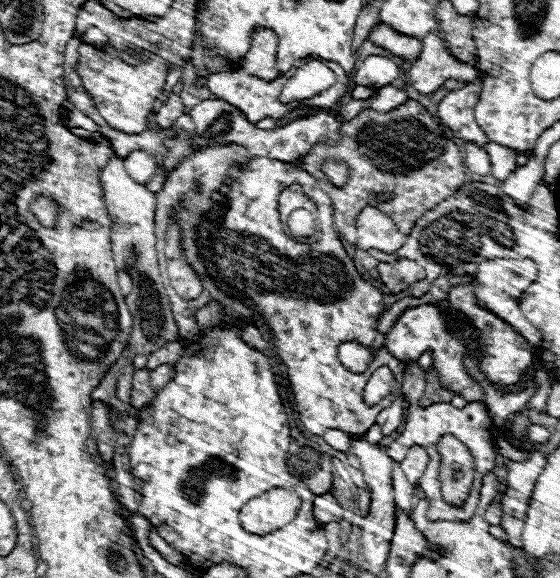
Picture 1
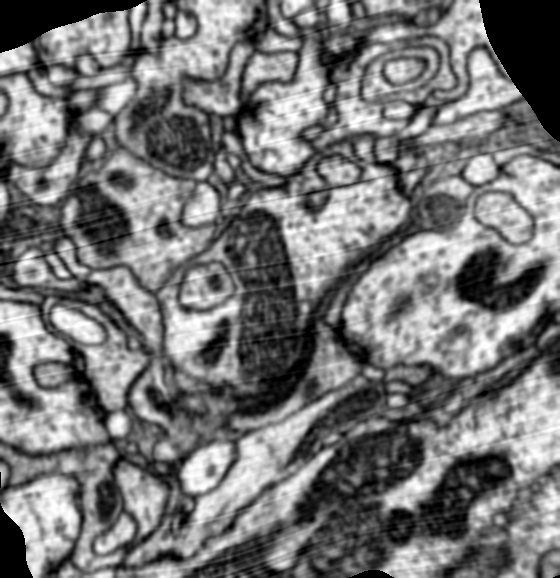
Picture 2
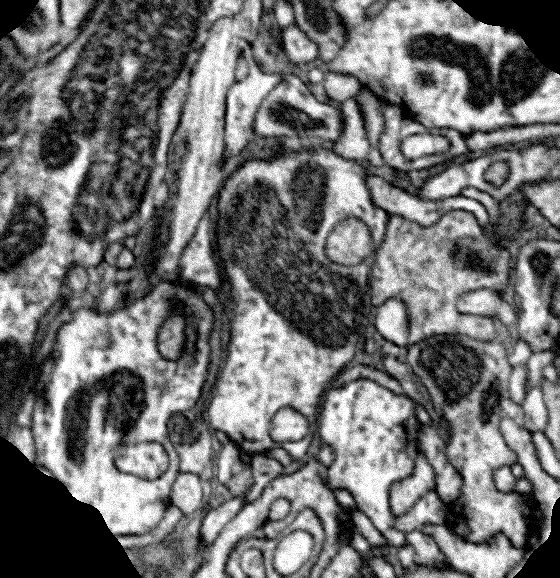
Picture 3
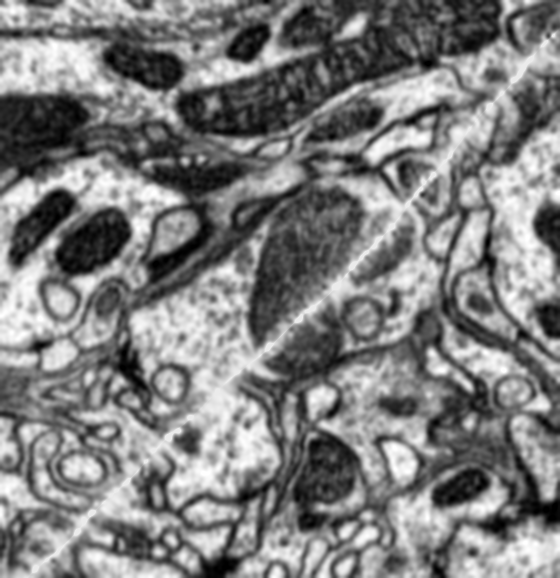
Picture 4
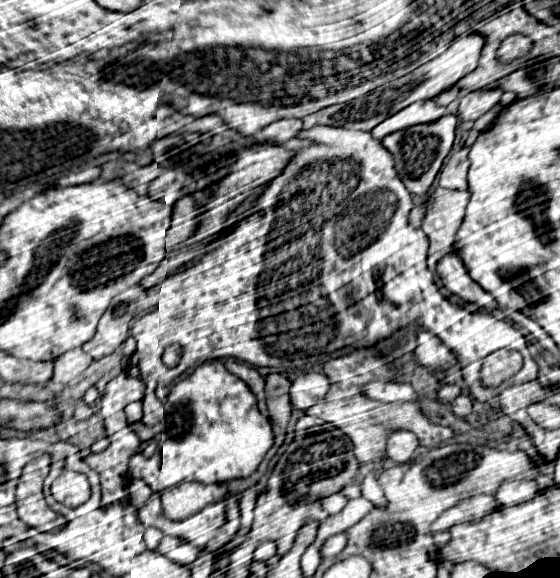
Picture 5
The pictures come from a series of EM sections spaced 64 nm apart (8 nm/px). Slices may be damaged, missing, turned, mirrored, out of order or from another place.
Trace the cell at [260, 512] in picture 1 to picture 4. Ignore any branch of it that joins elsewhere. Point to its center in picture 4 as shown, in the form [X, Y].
[63, 303]

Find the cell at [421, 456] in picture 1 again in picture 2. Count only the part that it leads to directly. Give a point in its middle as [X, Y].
[400, 109]

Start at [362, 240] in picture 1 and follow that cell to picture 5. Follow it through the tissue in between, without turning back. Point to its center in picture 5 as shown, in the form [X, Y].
[308, 390]

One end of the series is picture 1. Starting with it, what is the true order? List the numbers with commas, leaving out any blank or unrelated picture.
1, 2, 3, 4, 5

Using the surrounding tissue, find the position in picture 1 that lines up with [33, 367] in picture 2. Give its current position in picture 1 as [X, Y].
[273, 26]

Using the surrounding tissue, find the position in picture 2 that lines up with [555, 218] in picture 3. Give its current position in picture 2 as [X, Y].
[3, 210]

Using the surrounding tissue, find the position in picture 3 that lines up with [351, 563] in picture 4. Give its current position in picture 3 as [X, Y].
[541, 409]

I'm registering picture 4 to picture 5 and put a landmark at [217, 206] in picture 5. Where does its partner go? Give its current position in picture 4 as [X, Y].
[203, 218]

